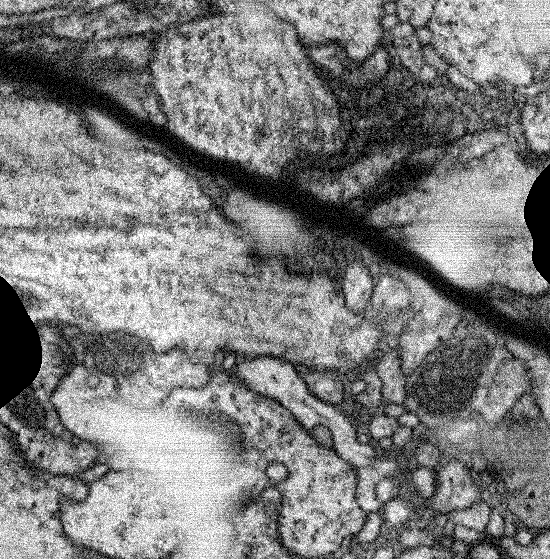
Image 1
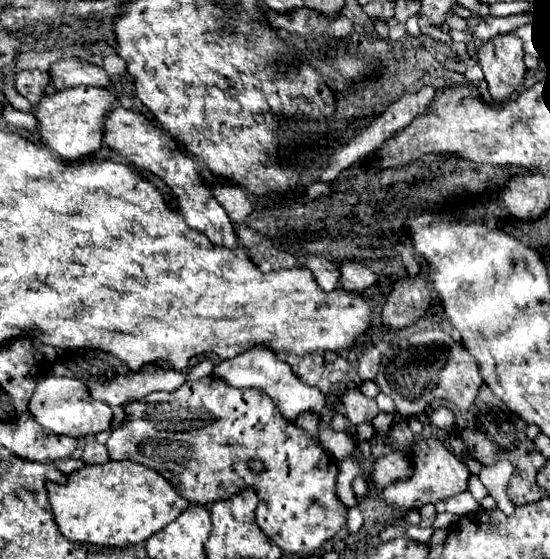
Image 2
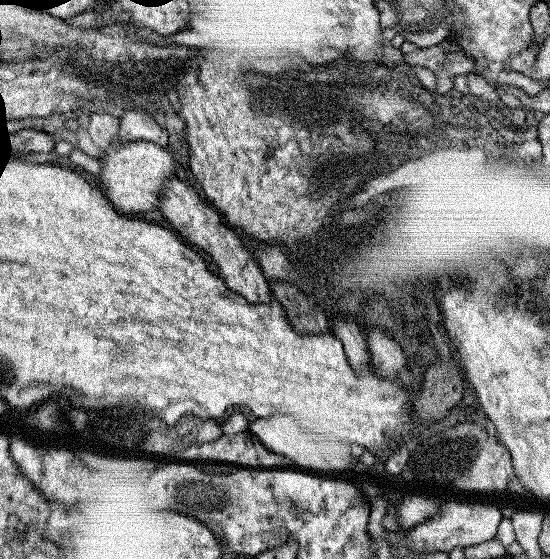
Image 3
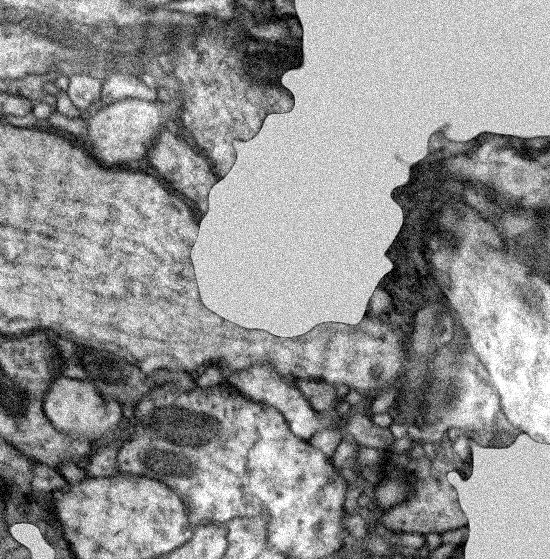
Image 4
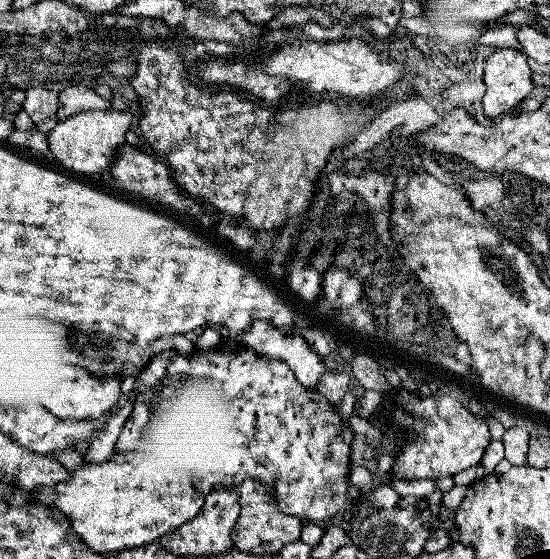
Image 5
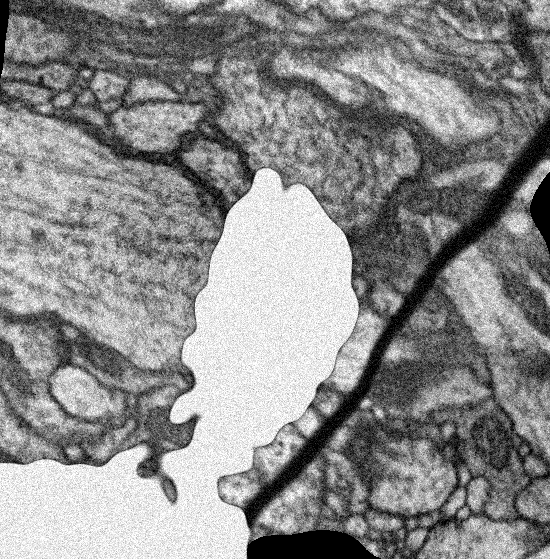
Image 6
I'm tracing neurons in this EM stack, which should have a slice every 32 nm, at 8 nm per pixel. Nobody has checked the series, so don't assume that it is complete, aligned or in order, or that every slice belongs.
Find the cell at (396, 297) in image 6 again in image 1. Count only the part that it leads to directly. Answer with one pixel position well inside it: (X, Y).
(388, 296)

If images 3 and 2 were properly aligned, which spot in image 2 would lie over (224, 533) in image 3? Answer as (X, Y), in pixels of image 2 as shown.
(177, 481)

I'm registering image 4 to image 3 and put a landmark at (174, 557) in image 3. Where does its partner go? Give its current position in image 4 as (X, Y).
(145, 521)

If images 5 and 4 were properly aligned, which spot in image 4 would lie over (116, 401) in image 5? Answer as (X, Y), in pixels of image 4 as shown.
(116, 421)

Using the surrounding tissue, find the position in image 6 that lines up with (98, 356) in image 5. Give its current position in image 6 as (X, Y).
(109, 370)

